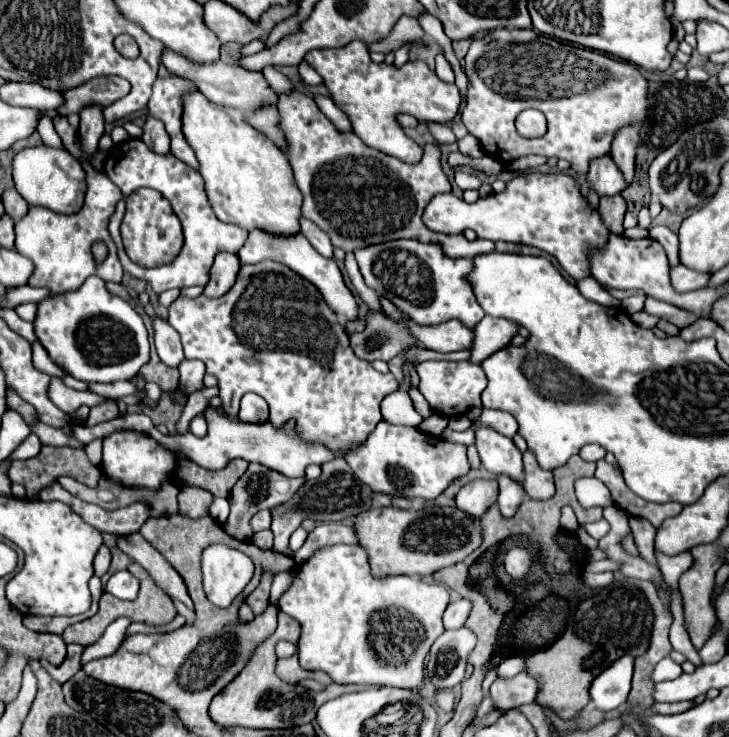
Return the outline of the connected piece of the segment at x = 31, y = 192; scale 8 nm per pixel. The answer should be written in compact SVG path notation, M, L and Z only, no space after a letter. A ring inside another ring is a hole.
M44 144L22 148L12 160L12 178L30 206L44 206L60 214L76 214L84 204L86 172L82 164L62 148L50 148Z

